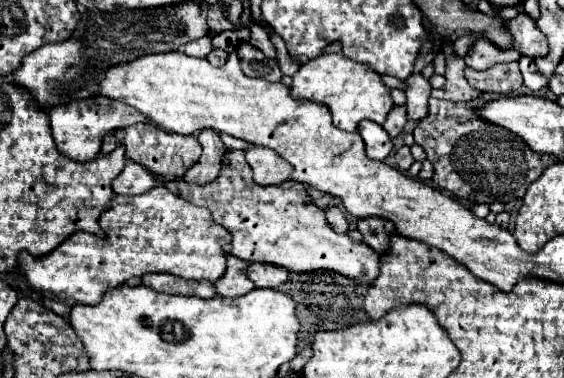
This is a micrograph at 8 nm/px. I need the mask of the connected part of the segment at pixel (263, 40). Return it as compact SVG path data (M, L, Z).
M250 26L250 40L248 40L254 48L258 48L258 50L262 50L268 58L276 58L276 50L274 50L274 46L272 46L272 42L270 42L270 36L268 36L268 32L264 30L264 28L260 28L260 26Z

